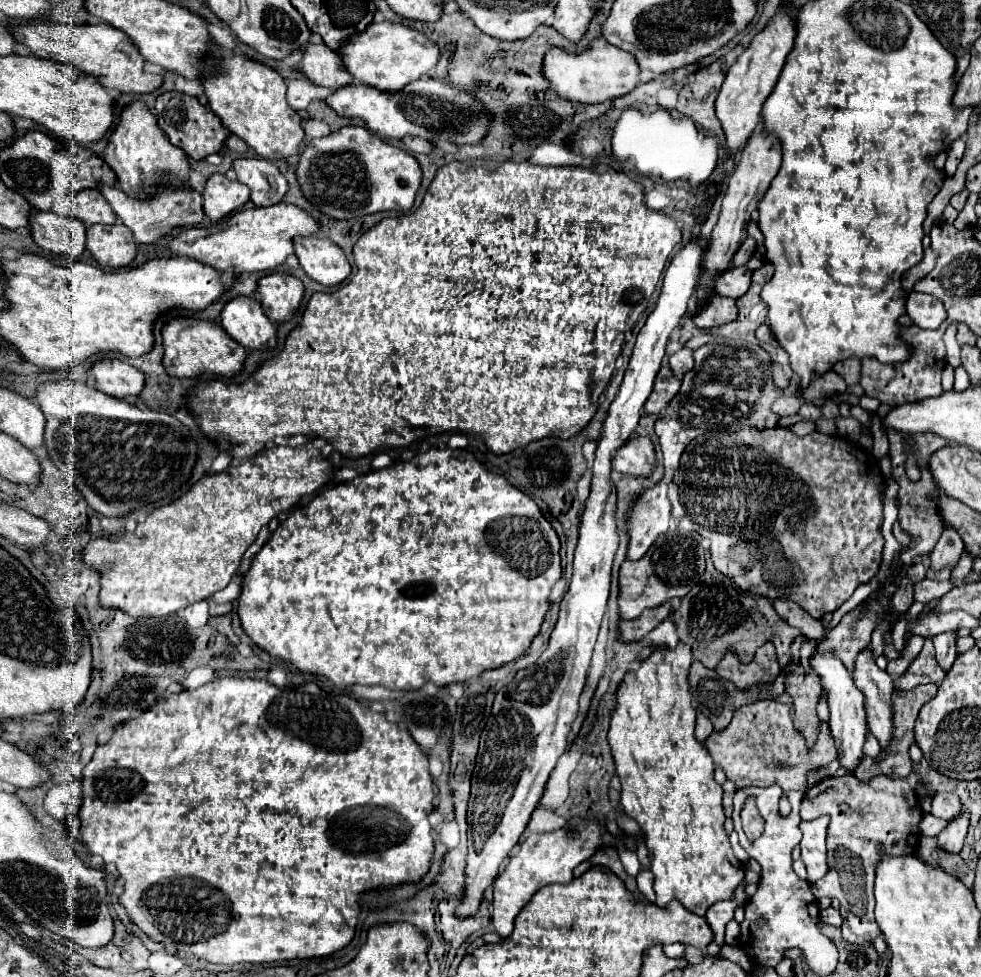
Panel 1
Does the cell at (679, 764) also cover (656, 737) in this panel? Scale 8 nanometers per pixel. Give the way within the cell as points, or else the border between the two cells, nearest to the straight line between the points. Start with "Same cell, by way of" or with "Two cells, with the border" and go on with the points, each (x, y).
Same cell, by way of (664, 750)

